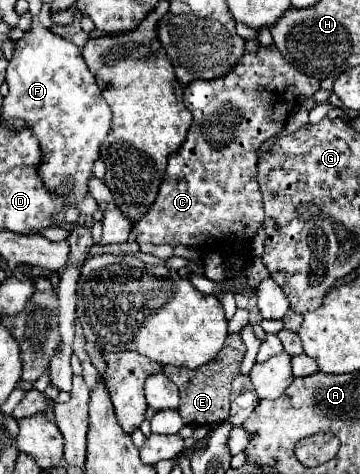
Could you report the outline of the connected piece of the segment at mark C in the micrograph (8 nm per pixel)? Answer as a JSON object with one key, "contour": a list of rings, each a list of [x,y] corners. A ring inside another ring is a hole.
{"contour":[[[259,47],[259,53],[245,53],[241,65],[217,81],[193,81],[185,87],[185,107],[193,113],[193,125],[179,151],[171,153],[159,193],[149,211],[135,225],[137,243],[169,243],[189,245],[201,251],[223,251],[225,259],[246,260],[251,237],[263,221],[263,195],[257,183],[257,149],[263,141],[283,129],[287,117],[297,105],[299,95],[311,97],[319,89],[319,81],[305,77],[281,53]]]}

